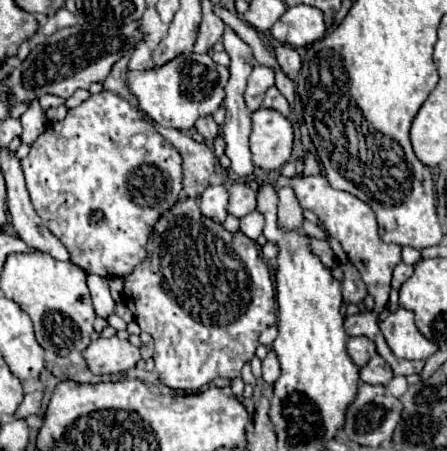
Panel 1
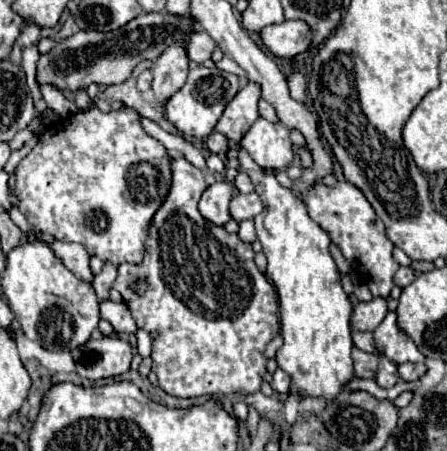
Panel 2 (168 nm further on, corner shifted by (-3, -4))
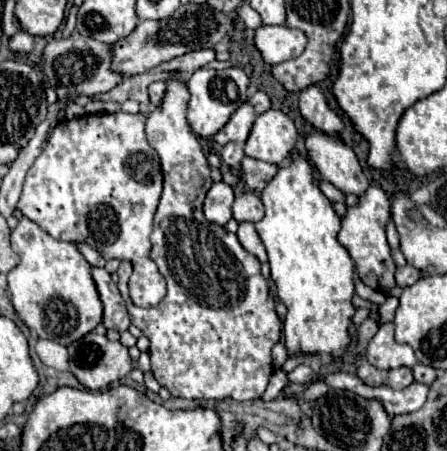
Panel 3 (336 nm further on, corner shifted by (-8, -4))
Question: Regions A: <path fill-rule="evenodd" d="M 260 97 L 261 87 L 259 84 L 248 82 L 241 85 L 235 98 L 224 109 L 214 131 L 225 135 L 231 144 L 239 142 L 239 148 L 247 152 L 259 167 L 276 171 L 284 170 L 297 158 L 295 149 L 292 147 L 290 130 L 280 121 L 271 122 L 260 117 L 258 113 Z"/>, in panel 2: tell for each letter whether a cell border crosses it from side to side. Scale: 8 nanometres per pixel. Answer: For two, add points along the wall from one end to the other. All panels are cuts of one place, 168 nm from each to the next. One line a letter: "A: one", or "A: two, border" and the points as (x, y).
A: two, border (260, 117), (248, 128), (239, 141)

